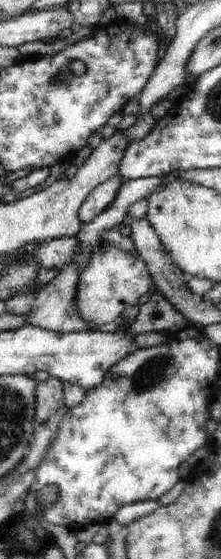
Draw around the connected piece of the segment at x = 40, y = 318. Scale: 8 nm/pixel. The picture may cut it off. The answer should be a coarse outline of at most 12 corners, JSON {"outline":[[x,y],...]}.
{"outline":[[68,262],[38,292],[28,327],[89,329],[76,308],[78,266]]}

